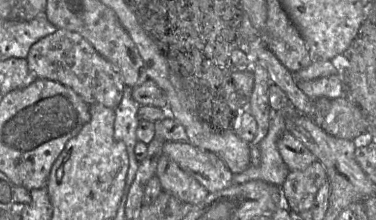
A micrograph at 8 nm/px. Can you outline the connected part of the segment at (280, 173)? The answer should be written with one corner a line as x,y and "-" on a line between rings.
290,104
273,112
268,133
258,144
261,154
260,165
249,165
243,172
233,174
234,184
261,179
281,188
290,170
278,151
277,143
282,134
286,132
286,119
295,114
300,113

